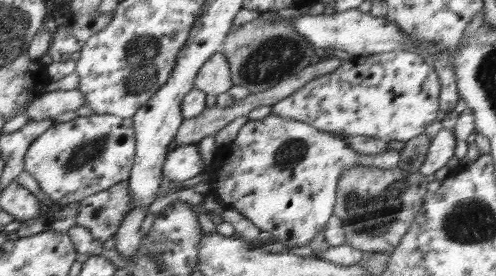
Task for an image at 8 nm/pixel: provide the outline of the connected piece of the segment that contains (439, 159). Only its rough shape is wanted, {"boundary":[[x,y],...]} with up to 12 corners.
{"boundary":[[444,127],[432,139],[419,170],[428,176],[454,156],[456,136]]}

